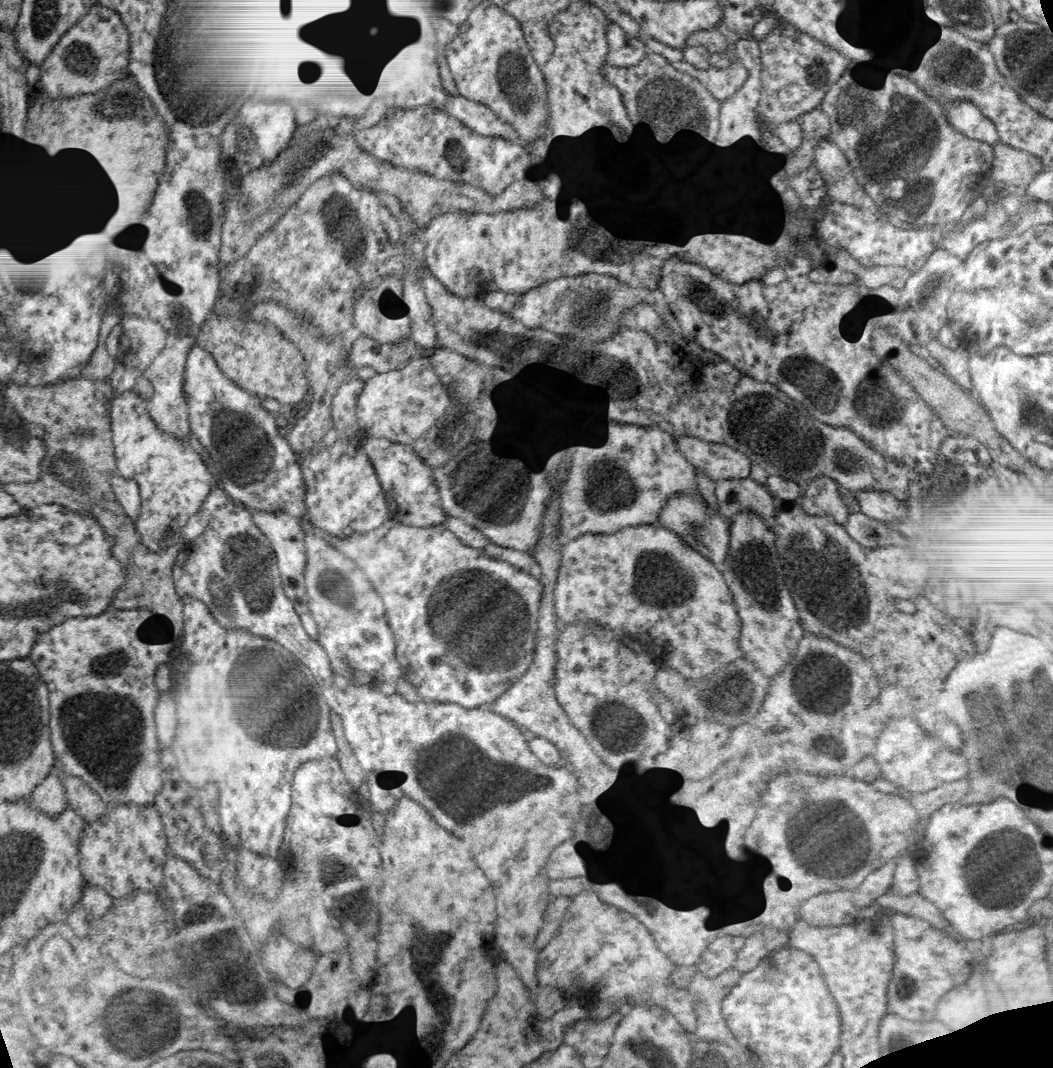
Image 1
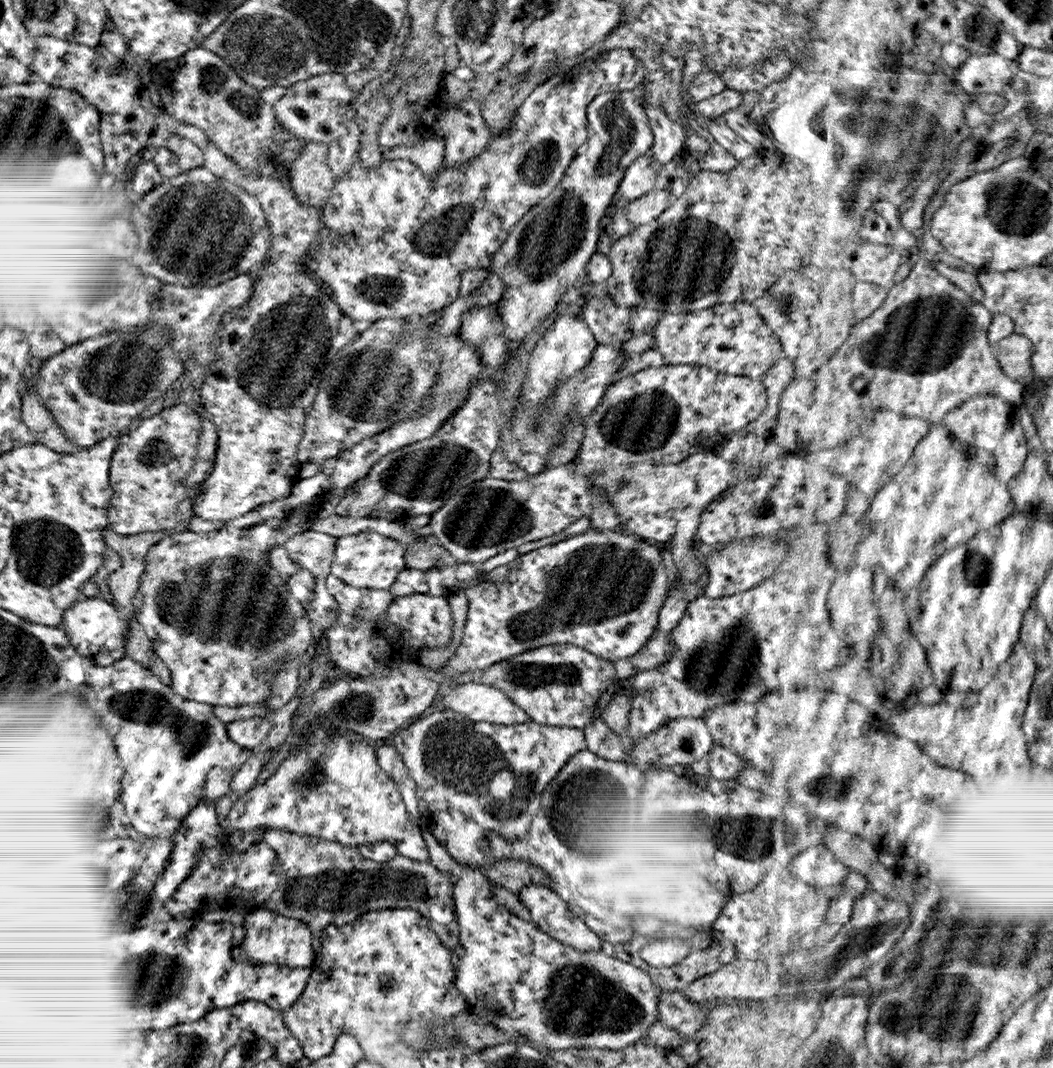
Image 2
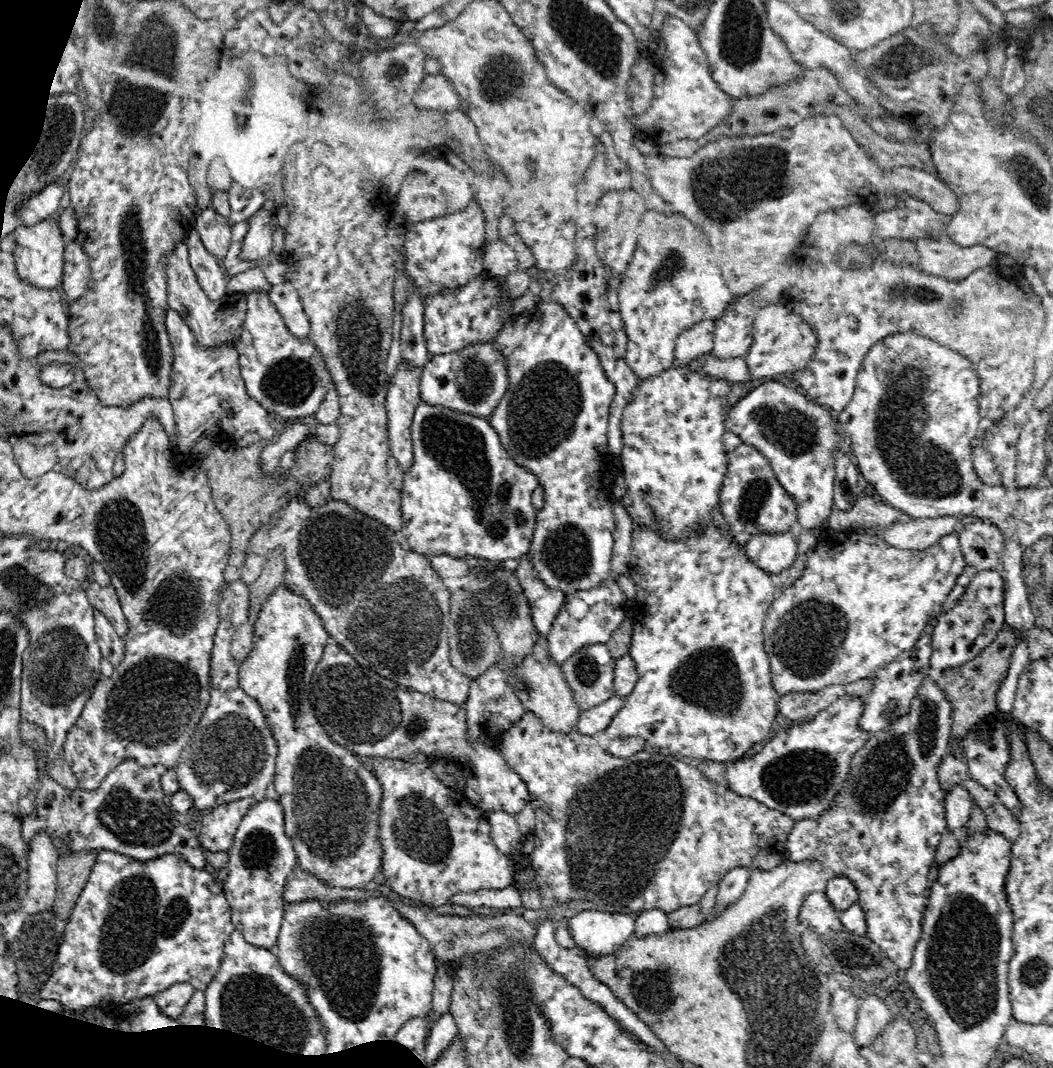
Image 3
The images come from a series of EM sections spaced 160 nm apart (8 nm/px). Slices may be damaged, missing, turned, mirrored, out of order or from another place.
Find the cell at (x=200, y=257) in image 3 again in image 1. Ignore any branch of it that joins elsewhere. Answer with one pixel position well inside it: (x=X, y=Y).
(x=882, y=507)

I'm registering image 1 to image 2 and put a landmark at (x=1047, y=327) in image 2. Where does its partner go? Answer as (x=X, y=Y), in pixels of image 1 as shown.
(x=869, y=945)

